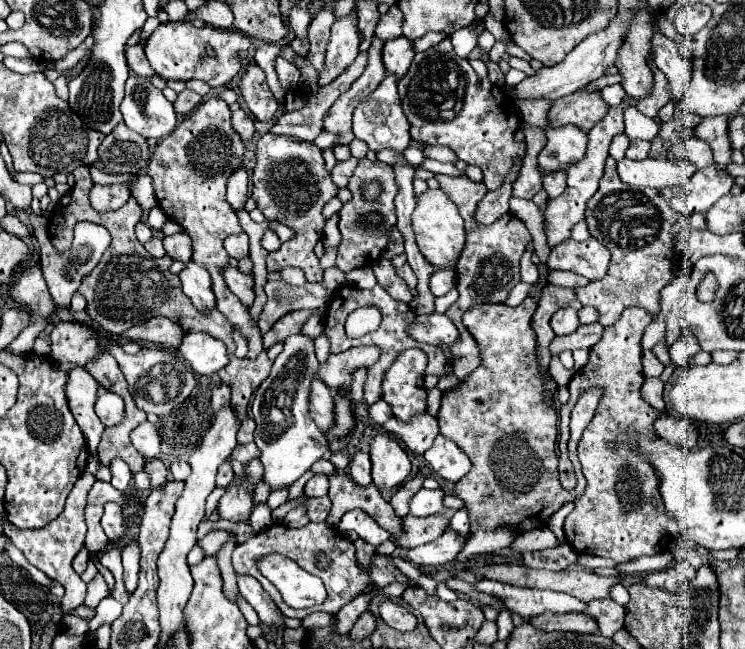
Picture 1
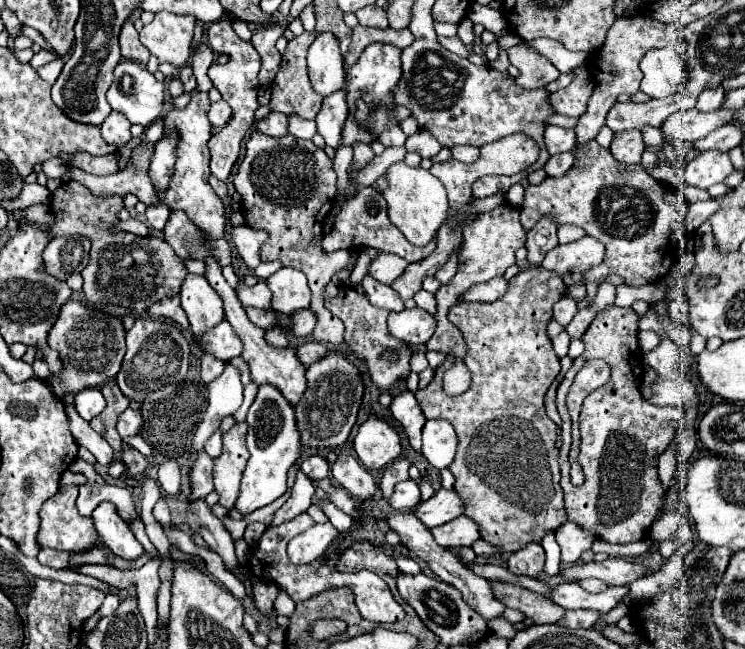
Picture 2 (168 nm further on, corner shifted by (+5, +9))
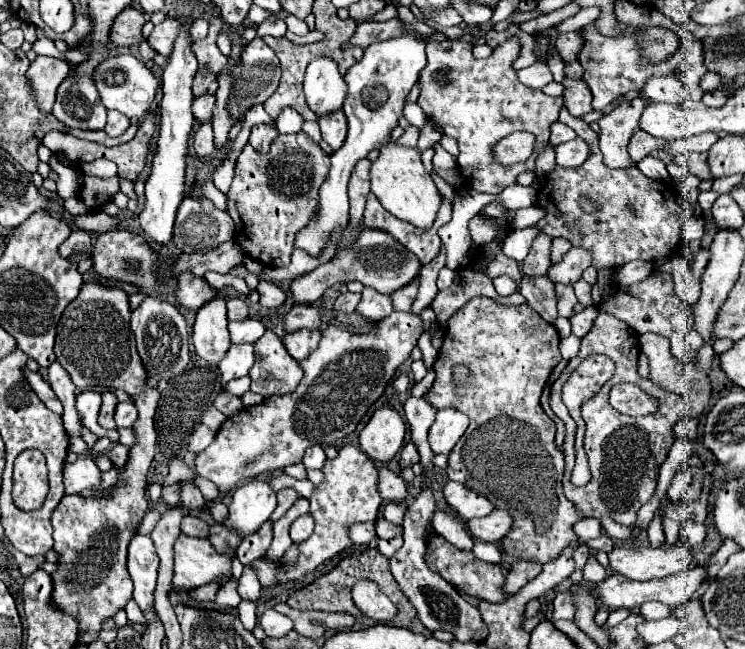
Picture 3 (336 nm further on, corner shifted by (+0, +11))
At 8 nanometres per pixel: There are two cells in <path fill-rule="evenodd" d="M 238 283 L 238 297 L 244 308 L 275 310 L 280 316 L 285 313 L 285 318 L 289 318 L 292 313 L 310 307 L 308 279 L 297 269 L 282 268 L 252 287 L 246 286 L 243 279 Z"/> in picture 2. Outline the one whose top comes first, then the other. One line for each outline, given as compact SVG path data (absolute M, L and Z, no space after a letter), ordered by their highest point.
M282 268L265 280L272 292L272 307L280 316L285 313L285 318L289 318L292 313L310 307L311 290L308 279L302 271L292 268Z
M243 279L238 282L239 301L246 307L254 307L259 310L272 311L272 292L265 281L259 280L255 286L246 286Z

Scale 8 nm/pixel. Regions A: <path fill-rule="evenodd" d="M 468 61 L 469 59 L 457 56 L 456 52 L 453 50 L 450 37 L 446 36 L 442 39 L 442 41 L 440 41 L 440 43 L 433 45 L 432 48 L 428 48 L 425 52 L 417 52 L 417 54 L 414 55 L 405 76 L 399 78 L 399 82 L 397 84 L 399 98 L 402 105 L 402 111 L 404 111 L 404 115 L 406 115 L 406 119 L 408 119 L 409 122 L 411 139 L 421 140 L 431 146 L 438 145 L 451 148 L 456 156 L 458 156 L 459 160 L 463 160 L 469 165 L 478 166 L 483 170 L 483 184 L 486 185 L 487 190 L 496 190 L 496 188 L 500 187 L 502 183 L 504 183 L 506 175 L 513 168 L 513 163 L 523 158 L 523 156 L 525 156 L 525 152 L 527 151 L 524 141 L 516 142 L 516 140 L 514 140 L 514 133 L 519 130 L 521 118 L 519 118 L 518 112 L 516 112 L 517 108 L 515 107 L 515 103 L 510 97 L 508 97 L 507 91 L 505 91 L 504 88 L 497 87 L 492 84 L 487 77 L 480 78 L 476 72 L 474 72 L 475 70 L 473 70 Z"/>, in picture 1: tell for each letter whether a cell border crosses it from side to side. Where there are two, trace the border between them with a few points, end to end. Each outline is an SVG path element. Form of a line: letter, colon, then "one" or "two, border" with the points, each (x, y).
A: one

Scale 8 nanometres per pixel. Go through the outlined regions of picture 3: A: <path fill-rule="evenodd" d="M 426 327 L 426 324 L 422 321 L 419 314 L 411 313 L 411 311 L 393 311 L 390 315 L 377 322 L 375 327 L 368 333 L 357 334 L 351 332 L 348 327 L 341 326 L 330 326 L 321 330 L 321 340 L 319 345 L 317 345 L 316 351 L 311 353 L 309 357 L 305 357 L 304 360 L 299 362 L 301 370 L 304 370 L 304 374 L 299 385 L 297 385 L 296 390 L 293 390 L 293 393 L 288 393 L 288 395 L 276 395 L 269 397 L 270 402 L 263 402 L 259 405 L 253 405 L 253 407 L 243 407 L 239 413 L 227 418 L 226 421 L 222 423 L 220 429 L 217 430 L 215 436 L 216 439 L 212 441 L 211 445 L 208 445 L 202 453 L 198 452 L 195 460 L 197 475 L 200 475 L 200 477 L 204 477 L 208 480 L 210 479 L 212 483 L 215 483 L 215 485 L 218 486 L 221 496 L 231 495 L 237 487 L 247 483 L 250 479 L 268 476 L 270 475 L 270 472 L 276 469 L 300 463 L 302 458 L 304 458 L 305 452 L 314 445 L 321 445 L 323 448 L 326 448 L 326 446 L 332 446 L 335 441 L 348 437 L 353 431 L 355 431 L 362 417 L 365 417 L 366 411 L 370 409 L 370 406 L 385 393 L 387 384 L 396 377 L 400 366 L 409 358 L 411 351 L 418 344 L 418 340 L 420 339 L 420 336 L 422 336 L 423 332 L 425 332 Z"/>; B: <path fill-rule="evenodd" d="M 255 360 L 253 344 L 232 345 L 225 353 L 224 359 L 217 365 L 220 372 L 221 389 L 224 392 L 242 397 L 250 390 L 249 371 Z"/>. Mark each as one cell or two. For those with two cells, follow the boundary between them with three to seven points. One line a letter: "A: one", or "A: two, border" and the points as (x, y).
A: one
B: two, border (248, 375), (245, 374), (238, 378), (232, 378), (221, 384)

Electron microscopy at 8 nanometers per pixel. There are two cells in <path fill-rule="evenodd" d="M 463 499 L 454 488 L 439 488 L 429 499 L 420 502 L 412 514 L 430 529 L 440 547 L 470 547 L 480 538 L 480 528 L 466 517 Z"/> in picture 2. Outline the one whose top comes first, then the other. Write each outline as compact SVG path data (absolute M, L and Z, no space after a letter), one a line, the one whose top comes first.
M439 488L429 499L420 502L412 514L428 529L439 527L465 513L463 499L454 488Z
M461 515L430 530L440 547L456 549L470 547L480 538L480 528L473 519Z

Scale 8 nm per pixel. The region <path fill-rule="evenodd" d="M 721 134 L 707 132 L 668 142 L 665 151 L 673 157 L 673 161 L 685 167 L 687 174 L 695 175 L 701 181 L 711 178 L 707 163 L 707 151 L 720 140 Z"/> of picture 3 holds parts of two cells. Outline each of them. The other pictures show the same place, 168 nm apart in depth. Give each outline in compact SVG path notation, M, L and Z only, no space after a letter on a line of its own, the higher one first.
M716 132L692 135L685 137L685 139L677 139L668 142L664 149L672 157L687 152L707 153L707 151L711 149L711 146L714 145L716 141L720 140L721 136L721 134Z
M687 152L677 154L673 156L673 161L685 167L687 174L691 173L701 181L712 179L707 163L707 153Z

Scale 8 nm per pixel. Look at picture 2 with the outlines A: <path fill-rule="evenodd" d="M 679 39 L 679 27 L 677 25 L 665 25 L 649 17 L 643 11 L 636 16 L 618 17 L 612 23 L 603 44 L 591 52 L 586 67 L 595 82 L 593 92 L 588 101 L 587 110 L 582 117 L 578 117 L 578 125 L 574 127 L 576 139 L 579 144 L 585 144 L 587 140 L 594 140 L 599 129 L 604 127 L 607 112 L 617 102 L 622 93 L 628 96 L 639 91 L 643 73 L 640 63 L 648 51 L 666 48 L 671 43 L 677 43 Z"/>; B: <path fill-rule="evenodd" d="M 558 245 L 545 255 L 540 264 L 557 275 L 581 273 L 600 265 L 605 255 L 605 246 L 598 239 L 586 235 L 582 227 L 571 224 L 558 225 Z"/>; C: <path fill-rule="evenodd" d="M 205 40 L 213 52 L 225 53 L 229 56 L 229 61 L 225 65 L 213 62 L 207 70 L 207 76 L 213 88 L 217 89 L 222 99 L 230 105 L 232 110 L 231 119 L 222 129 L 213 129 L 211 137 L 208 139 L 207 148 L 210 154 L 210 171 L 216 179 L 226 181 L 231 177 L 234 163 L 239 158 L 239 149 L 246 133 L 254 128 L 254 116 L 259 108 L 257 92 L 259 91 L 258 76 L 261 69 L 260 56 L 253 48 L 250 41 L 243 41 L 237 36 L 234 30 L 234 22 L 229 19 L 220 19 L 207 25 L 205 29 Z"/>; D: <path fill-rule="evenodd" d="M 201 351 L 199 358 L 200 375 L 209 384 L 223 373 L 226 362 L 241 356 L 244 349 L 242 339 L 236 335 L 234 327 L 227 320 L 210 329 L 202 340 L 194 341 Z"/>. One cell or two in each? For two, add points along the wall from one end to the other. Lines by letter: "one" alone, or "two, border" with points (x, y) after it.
A: one
B: two, border (585, 233), (582, 237), (575, 240), (558, 244)
C: one
D: two, border (201, 352), (203, 350), (210, 351), (225, 362)

